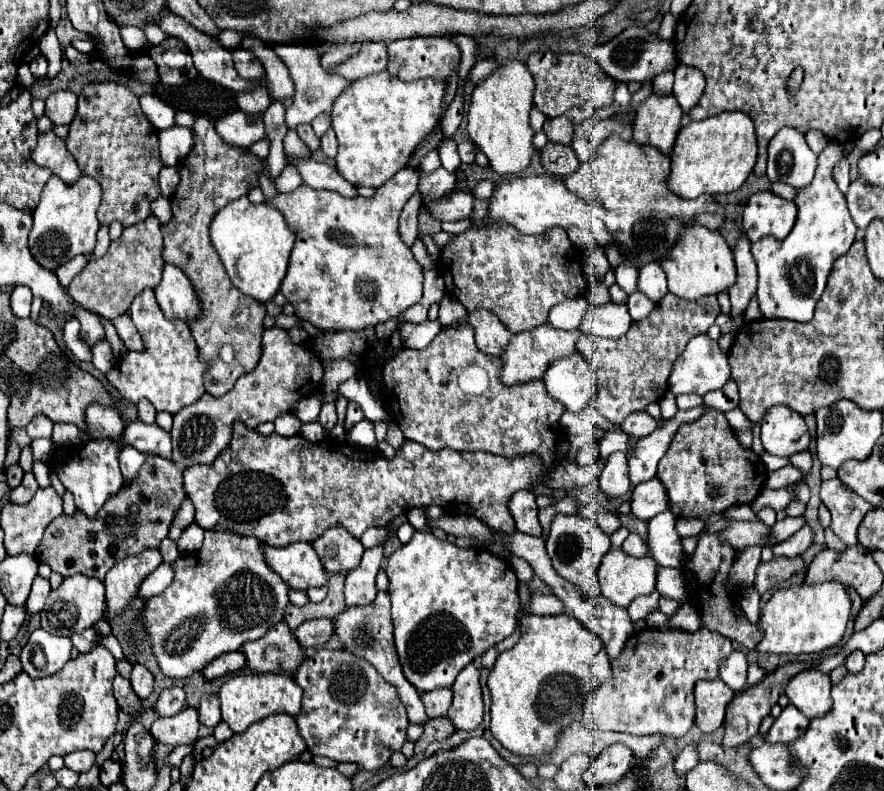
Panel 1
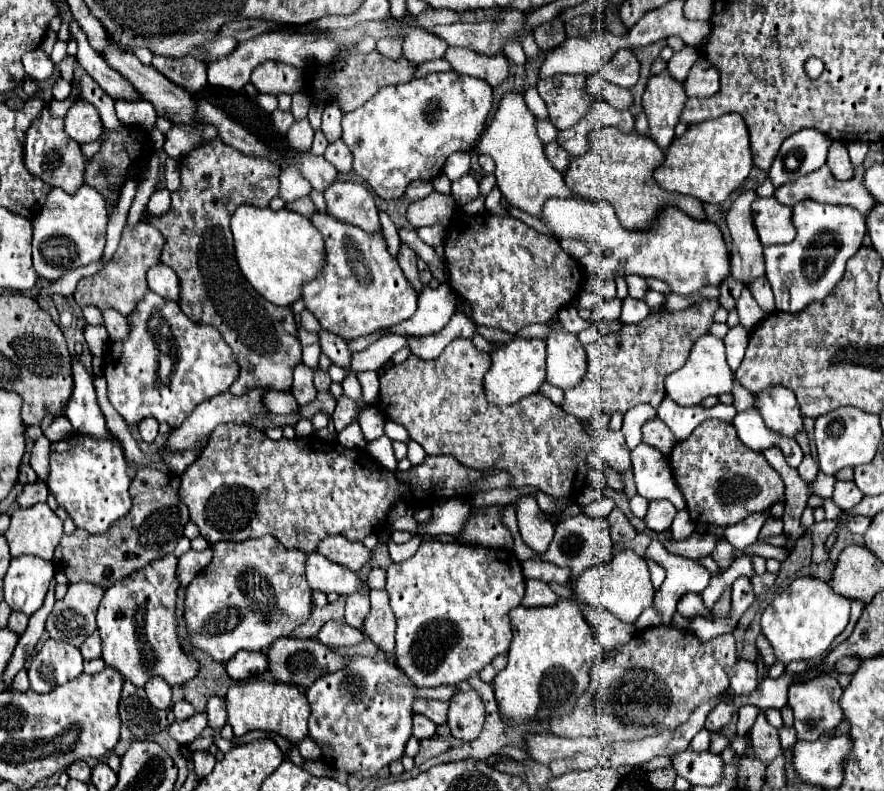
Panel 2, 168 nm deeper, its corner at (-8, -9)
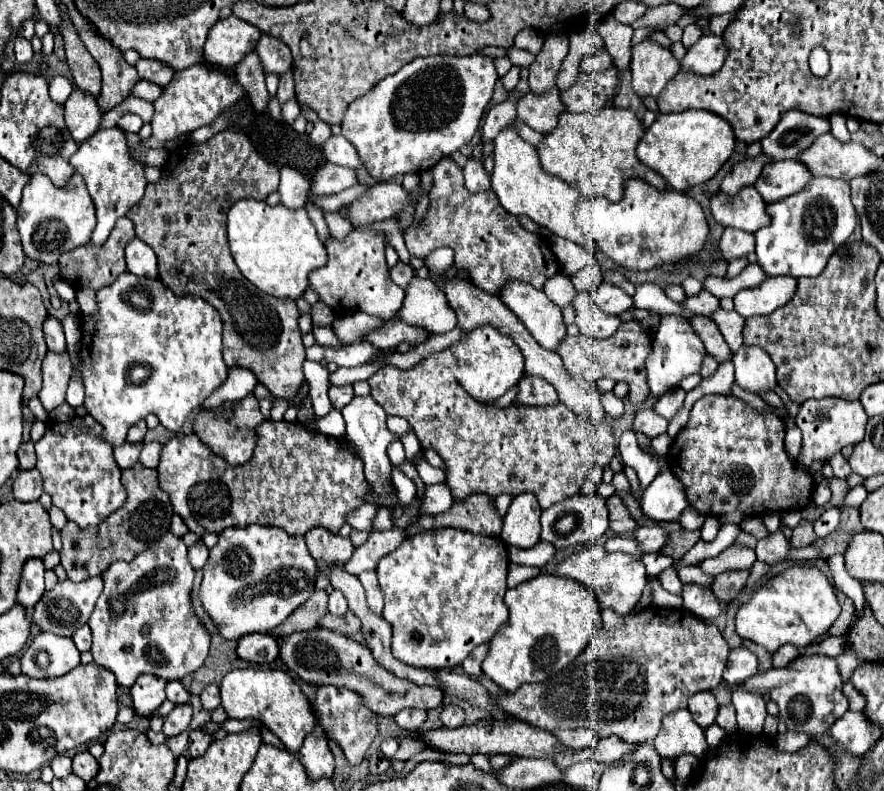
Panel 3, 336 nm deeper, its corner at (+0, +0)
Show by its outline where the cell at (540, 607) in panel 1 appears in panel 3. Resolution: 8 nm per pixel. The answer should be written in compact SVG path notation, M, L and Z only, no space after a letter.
M511 563L509 565L509 577L507 577L507 585L509 587L517 587L525 581L531 581L539 575L541 571L537 567L527 567L527 565L517 565L517 563Z

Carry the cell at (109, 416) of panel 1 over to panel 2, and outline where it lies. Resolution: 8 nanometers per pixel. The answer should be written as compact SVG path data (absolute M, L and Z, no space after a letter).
M73 356L73 378L75 388L71 394L71 402L67 406L67 420L71 422L73 430L79 434L91 434L91 436L111 436L105 428L105 416L97 404L93 378L83 368L83 364Z

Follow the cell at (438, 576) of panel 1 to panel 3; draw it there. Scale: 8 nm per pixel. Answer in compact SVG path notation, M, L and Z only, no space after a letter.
M437 529L437 531L423 531L423 533L415 533L409 537L409 541L405 541L403 545L399 545L399 549L395 549L393 553L385 555L379 565L377 565L377 577L379 577L379 585L381 591L385 595L385 607L383 607L383 619L391 625L393 629L393 637L391 637L391 649L395 653L395 657L411 667L419 667L419 669L453 669L457 665L463 663L463 659L467 659L471 655L471 651L477 645L489 643L501 629L503 623L507 623L509 619L509 609L503 603L503 595L507 591L507 567L509 567L509 557L507 557L507 545L497 537L479 537L475 533L467 533L461 529Z

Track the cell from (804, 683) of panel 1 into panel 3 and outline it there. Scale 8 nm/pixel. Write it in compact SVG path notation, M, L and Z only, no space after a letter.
M811 655L799 657L783 669L769 669L767 673L759 673L743 685L733 685L731 689L751 691L755 695L769 695L771 701L779 705L779 719L787 725L789 731L807 733L811 737L827 733L827 729L847 711L847 699L841 691L841 675L837 671L837 663L833 657Z

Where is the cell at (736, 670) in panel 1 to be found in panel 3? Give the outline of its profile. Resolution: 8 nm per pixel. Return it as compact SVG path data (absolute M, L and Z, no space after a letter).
M739 647L739 649L733 649L729 653L727 669L723 673L723 681L727 685L737 685L737 683L743 683L745 679L753 677L755 673L757 673L757 657L755 657L755 653L751 653L745 647Z

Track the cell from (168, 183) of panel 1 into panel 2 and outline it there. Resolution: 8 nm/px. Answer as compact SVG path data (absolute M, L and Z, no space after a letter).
M167 158L167 160L165 160L165 186L167 186L169 192L173 192L177 186L181 186L177 160L173 160L173 158Z

